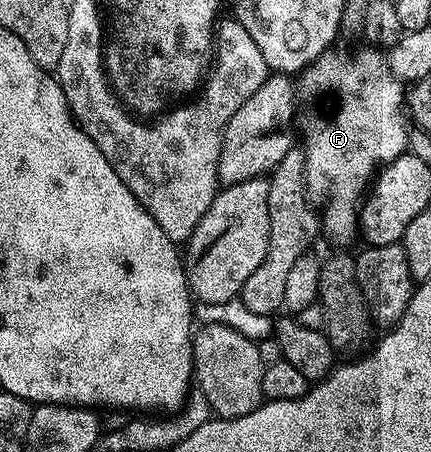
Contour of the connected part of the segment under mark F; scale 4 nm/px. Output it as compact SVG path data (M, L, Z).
M365 46L361 53L354 60L344 60L341 56L336 56L333 50L328 50L322 53L317 60L313 61L307 68L300 73L299 92L305 96L326 96L329 101L325 104L325 109L314 118L309 124L309 129L305 132L305 144L303 143L303 151L305 154L305 187L308 195L312 197L318 205L325 204L325 213L322 211L319 216L319 224L329 235L329 240L333 244L338 244L337 248L341 250L348 249L348 244L353 239L358 239L359 236L359 209L363 197L366 195L367 189L370 187L371 181L376 177L378 171L391 163L395 158L406 155L409 144L409 124L405 121L405 112L401 107L405 104L405 92L402 81L398 80L392 70L389 68L389 58L384 51L378 50L376 47Z

